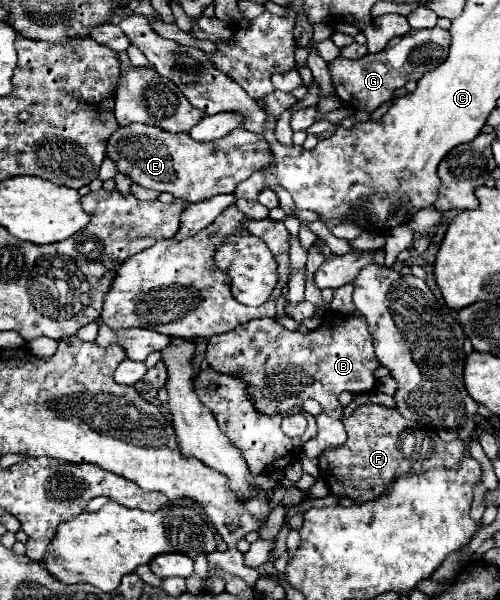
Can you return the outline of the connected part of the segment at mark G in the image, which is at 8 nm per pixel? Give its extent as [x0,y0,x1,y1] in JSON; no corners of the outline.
[330,27,450,113]

